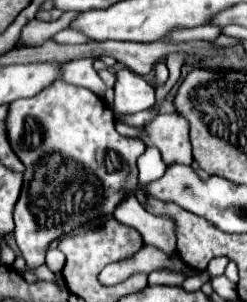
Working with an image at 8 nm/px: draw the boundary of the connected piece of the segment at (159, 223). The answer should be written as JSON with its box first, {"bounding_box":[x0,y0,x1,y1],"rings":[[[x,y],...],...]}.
{"bounding_box":[112,193,176,255],"rings":[[[129,193],[128,197],[116,207],[112,217],[128,227],[134,227],[144,239],[144,243],[156,245],[168,255],[176,251],[176,237],[172,231],[174,223],[168,217],[164,219],[148,213],[134,193]]]}

